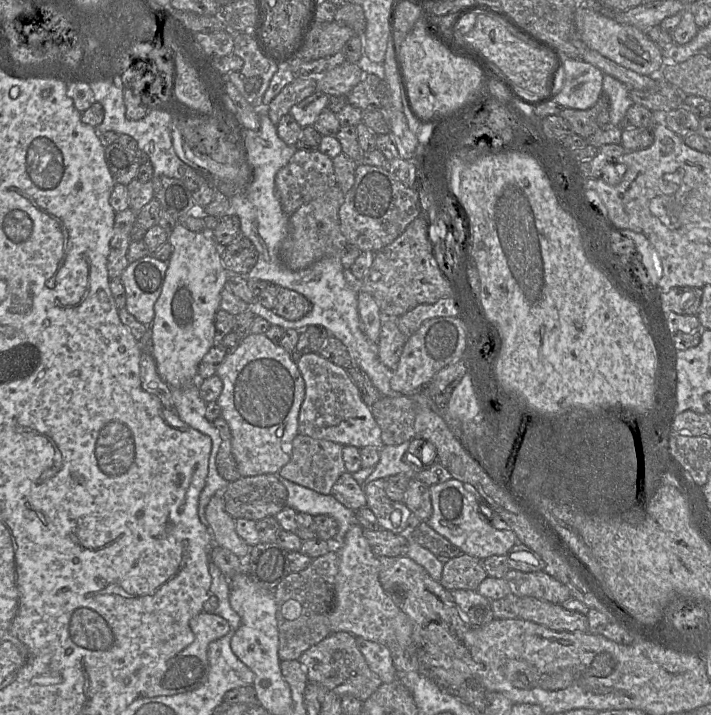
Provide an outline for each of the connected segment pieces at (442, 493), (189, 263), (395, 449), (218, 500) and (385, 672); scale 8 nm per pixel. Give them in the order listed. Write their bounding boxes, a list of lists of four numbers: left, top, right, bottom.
[[428,478,518,560],[151,223,229,389],[361,441,416,490],[205,492,251,560],[356,638,398,683]]

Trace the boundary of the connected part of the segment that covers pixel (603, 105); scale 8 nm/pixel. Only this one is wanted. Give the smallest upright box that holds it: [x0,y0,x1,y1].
[559,83,610,138]

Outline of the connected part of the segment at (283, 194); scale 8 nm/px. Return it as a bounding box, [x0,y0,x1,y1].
[275,149,336,216]

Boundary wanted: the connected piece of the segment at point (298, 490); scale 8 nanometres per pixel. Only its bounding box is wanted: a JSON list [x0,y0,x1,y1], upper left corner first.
[280,477,359,546]

